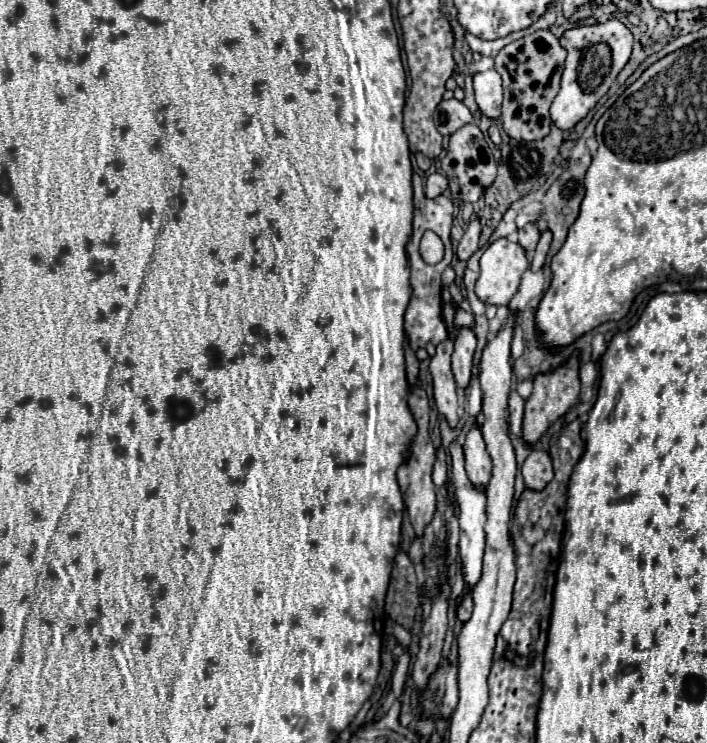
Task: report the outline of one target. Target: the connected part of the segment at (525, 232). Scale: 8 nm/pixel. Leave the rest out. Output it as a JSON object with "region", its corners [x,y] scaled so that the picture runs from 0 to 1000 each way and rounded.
{"region":[[[744,301],[741,307],[733,310],[733,328],[744,336],[744,342],[752,342],[758,328],[761,328],[761,320],[764,320],[764,312],[758,307],[758,301]]]}

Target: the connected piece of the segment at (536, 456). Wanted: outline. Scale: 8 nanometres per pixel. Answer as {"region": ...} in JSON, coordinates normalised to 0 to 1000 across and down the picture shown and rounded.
{"region":[[[755,603],[755,606],[750,608],[750,614],[744,616],[741,627],[738,627],[738,641],[741,641],[744,657],[758,659],[758,662],[769,659],[772,651],[784,643],[778,614],[775,614],[769,606]]]}

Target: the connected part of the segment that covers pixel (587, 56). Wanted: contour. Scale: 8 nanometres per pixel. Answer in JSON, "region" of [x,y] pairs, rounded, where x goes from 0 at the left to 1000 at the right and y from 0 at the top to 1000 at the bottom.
{"region":[[[860,27],[857,32],[801,40],[792,59],[803,70],[803,78],[789,129],[778,145],[778,159],[792,175],[809,175],[860,124],[877,94],[885,89],[894,70],[894,46],[877,27]]]}

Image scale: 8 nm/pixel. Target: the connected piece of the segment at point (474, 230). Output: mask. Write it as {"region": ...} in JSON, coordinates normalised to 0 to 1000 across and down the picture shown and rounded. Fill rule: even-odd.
{"region":[[[668,296],[662,310],[656,312],[648,334],[645,334],[648,350],[662,350],[676,336],[676,320],[679,320],[679,299]]]}

